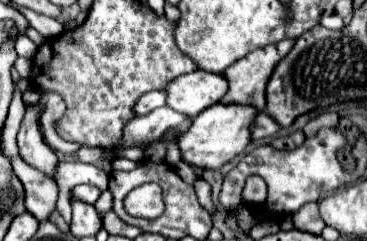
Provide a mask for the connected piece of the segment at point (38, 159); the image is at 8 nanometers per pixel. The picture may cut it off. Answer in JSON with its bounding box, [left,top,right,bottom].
[18,105,58,178]

